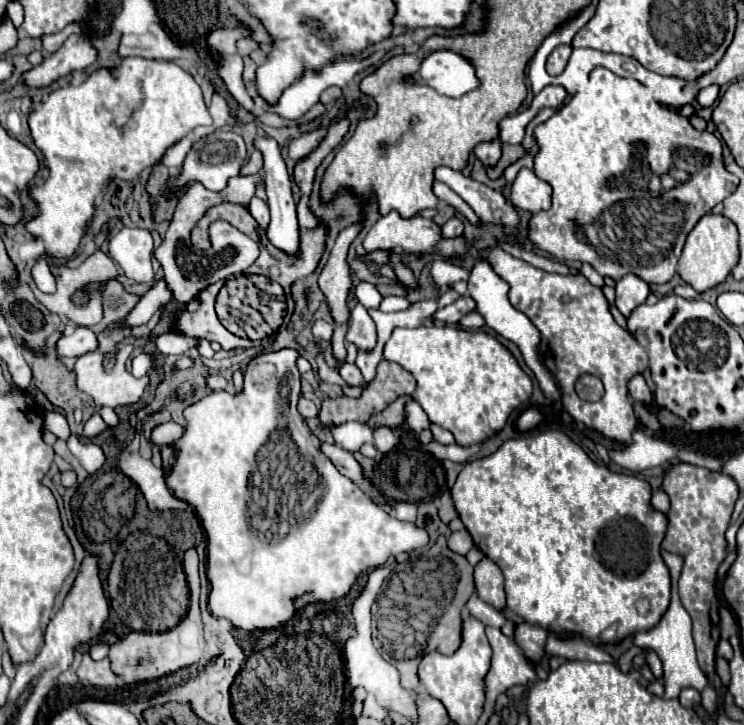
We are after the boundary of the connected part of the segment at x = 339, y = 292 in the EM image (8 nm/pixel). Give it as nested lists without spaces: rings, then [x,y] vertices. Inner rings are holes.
[[[356,223],[356,225],[350,225],[346,229],[342,229],[336,237],[336,243],[330,251],[330,257],[328,257],[328,263],[324,265],[320,277],[318,277],[318,287],[322,289],[322,293],[326,295],[326,301],[328,301],[328,309],[330,309],[330,315],[334,319],[334,335],[332,335],[332,349],[334,349],[334,359],[338,363],[344,363],[344,357],[346,357],[346,347],[344,347],[344,335],[346,335],[346,329],[348,329],[348,317],[350,317],[350,309],[348,309],[348,293],[352,289],[352,275],[350,275],[350,267],[348,267],[348,247],[352,245],[352,241],[358,237],[358,233],[362,231],[362,223]]]

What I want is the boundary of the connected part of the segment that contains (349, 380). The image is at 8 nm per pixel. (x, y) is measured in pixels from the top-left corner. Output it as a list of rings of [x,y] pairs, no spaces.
[[[344,363],[344,365],[338,369],[338,373],[340,373],[342,379],[346,381],[346,385],[350,385],[350,387],[358,387],[358,385],[364,383],[364,379],[362,379],[362,375],[360,375],[360,369],[358,369],[356,365]]]

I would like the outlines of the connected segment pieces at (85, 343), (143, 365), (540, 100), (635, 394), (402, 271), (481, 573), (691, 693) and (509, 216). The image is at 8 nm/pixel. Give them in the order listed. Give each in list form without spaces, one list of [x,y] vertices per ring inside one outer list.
[[[76,327],[74,331],[70,331],[58,339],[56,351],[62,357],[80,357],[84,353],[98,351],[98,337],[88,327]]]
[[[140,353],[140,355],[136,355],[136,357],[132,359],[132,375],[142,377],[142,375],[146,375],[150,369],[152,369],[152,357],[150,357],[150,355]]]
[[[548,85],[548,87],[544,87],[544,91],[540,91],[540,93],[534,97],[534,101],[532,101],[532,105],[530,105],[530,113],[536,113],[536,111],[542,109],[542,107],[560,109],[560,107],[564,105],[564,99],[566,99],[564,87],[560,87],[560,85]]]
[[[636,375],[636,379],[630,379],[630,385],[628,385],[628,391],[632,395],[634,401],[638,403],[644,403],[644,405],[654,405],[654,397],[652,397],[652,391],[648,389],[646,381],[642,375]]]
[[[390,251],[390,267],[392,267],[400,285],[404,285],[408,289],[418,289],[418,281],[414,277],[414,271],[404,263],[404,259],[396,251]]]
[[[484,557],[476,567],[474,567],[474,581],[476,581],[476,591],[480,599],[488,605],[492,605],[498,611],[506,609],[506,595],[504,595],[504,577],[500,567]]]
[[[684,689],[680,693],[680,703],[686,707],[686,709],[692,709],[694,705],[700,703],[700,693],[696,689]]]
[[[446,167],[436,169],[436,179],[446,183],[454,193],[458,193],[482,221],[500,223],[508,233],[516,231],[518,215],[500,191],[494,191],[470,177],[464,177],[460,171],[452,171]]]

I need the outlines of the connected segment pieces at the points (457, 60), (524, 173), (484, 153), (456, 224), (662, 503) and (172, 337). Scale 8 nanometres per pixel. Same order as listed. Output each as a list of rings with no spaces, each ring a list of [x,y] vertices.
[[[436,51],[428,55],[420,65],[418,77],[448,97],[460,97],[478,87],[474,67],[452,51]]]
[[[520,169],[512,183],[510,201],[514,207],[520,207],[530,213],[538,213],[550,209],[552,205],[552,187],[534,175],[532,169]]]
[[[498,139],[492,141],[492,143],[480,143],[476,149],[474,149],[474,155],[488,167],[488,165],[496,165],[496,161],[500,159],[500,145]]]
[[[452,217],[442,225],[442,231],[444,231],[444,237],[456,237],[464,231],[464,223],[458,217]]]
[[[656,489],[654,495],[652,495],[652,505],[654,505],[658,511],[666,513],[666,511],[670,509],[670,499],[668,499],[668,495],[666,495],[662,489]]]
[[[168,331],[160,337],[156,337],[156,345],[164,355],[182,355],[186,353],[190,347],[196,345],[196,341],[192,337],[186,335],[178,335],[176,331]]]

